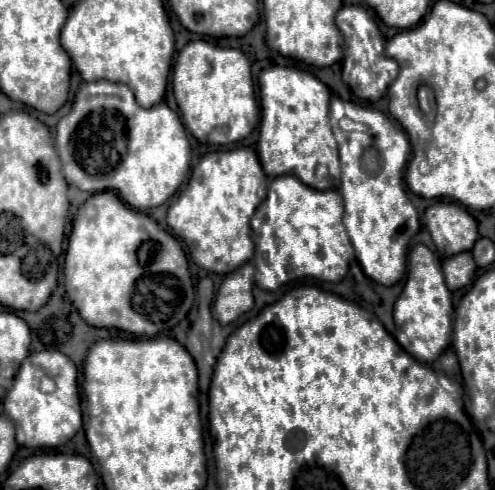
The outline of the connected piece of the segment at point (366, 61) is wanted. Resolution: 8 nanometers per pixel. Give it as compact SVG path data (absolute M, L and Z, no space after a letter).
M342 6L340 10L338 10L338 14L336 14L336 26L340 28L340 32L342 32L342 36L344 36L344 44L346 44L346 48L344 48L344 66L342 66L342 80L352 88L352 92L358 96L358 98L362 98L362 100L370 100L370 102L374 102L374 100L380 100L382 98L382 94L386 92L386 88L396 80L396 76L398 76L398 64L392 60L392 58L386 58L386 44L388 44L388 40L385 38L380 30L378 30L378 26L376 26L376 22L374 22L374 18L370 16L370 12L366 10L366 8L362 8L362 6Z

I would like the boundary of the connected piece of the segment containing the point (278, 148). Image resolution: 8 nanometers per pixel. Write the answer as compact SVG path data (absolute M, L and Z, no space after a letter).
M279 65L264 68L258 86L262 104L258 158L264 172L268 176L296 176L316 190L338 190L340 162L328 122L328 86L302 68Z

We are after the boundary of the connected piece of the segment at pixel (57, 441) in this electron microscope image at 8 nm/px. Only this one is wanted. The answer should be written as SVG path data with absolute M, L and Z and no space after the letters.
M59 350L31 353L6 394L4 410L16 426L16 442L21 447L50 449L66 444L82 426L74 364Z

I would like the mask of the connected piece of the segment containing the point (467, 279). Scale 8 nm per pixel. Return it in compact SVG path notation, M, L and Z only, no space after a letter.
M460 252L456 256L446 258L444 264L442 264L442 270L444 270L444 276L446 276L448 288L458 290L458 288L464 288L464 286L472 284L476 264L474 264L470 252Z

